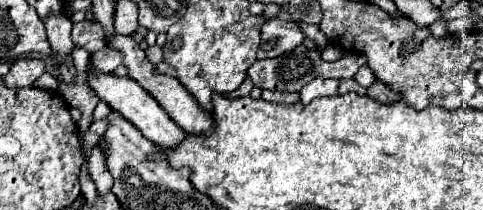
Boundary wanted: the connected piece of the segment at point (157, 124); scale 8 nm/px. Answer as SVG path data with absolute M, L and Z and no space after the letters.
M88 71L88 83L90 87L96 91L96 95L106 101L112 109L120 111L130 123L134 123L142 135L150 141L154 141L158 147L164 147L164 149L174 149L178 147L184 139L186 139L186 133L166 115L166 111L156 103L156 99L140 85L136 83L134 79L130 77L114 77L112 73L108 75L94 75L92 71Z

